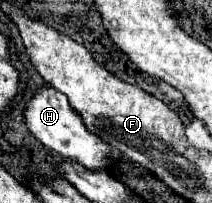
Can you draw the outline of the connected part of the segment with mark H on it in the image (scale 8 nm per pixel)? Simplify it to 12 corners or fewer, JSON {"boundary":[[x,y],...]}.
{"boundary":[[51,86],[23,110],[47,150],[85,168],[117,162],[111,146],[83,128],[67,96]]}

